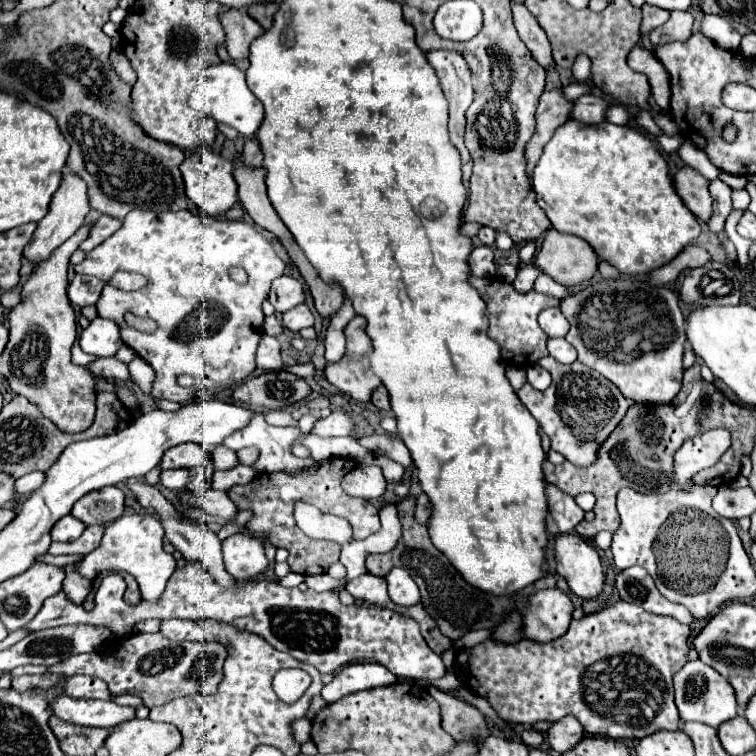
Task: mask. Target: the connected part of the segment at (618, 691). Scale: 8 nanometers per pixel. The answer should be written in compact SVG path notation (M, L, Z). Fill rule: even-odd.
M620 600L612 606L606 606L604 610L596 612L596 614L584 616L582 620L572 620L570 630L564 636L560 636L556 640L550 640L550 642L520 640L520 642L514 642L514 644L504 644L504 642L498 642L498 640L486 640L486 642L480 642L480 644L472 646L472 648L462 648L462 650L456 652L454 672L456 672L456 676L460 678L460 682L464 686L468 686L472 692L482 696L484 700L488 700L492 704L492 708L496 710L496 714L504 722L514 722L514 724L536 724L540 720L556 722L556 720L564 718L566 714L572 714L572 716L578 718L584 732L588 732L590 736L610 736L614 740L640 740L640 738L650 736L658 730L678 730L680 728L680 716L678 716L678 708L674 704L672 676L686 664L686 652L690 650L688 638L690 638L690 628L686 624L680 624L678 620L674 620L670 616L654 616L650 612L644 612L642 608L636 608L636 604L626 604L626 602Z

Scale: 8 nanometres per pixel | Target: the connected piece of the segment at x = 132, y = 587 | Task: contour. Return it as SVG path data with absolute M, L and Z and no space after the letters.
M120 572L122 574L122 578L126 580L126 592L124 592L124 600L128 602L128 604L138 604L140 602L140 590L138 590L138 584L136 584L136 580L134 580L134 576L130 576L128 572Z

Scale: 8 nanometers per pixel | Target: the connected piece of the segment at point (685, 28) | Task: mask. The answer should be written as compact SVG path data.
M670 12L668 22L650 32L650 40L652 42L688 40L692 34L692 24L694 24L694 18L690 12Z

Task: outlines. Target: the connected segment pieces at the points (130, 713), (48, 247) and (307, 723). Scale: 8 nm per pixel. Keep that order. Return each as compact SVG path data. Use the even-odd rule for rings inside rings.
M56 696L52 712L70 724L98 728L114 728L136 716L134 708L118 706L112 700L74 700L68 696Z
M64 170L64 180L62 180L62 186L58 188L58 192L54 194L54 200L50 202L50 208L48 208L48 214L38 222L38 228L30 240L30 244L24 248L22 256L26 260L30 260L32 264L38 264L42 260L48 260L50 254L62 244L66 242L70 236L76 234L76 230L84 224L86 216L90 212L90 204L88 204L88 198L86 198L86 184L80 180L80 176L74 176L72 172Z
M302 718L302 720L296 720L296 722L292 724L292 728L294 728L296 742L304 743L310 740L312 728L312 723L310 720L306 720L306 718Z

